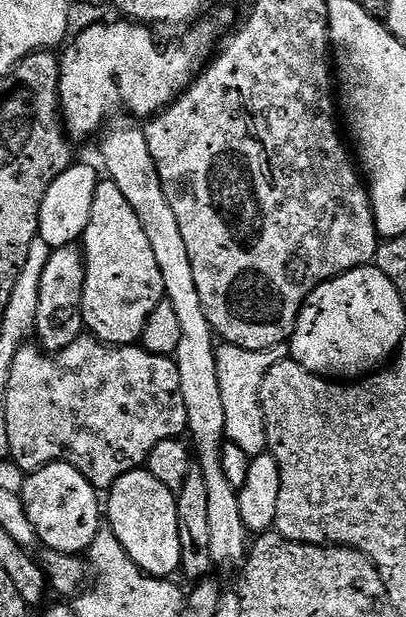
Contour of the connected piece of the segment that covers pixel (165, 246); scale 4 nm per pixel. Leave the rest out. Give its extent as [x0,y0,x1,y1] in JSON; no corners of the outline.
[102,126,249,568]

